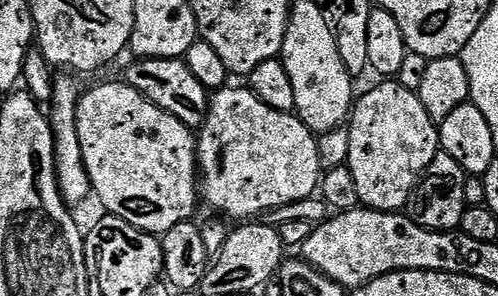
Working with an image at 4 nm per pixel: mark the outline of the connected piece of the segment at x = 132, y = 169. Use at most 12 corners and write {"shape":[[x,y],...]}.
{"shape":[[118,80],[78,101],[93,197],[155,236],[200,206],[196,134]]}

